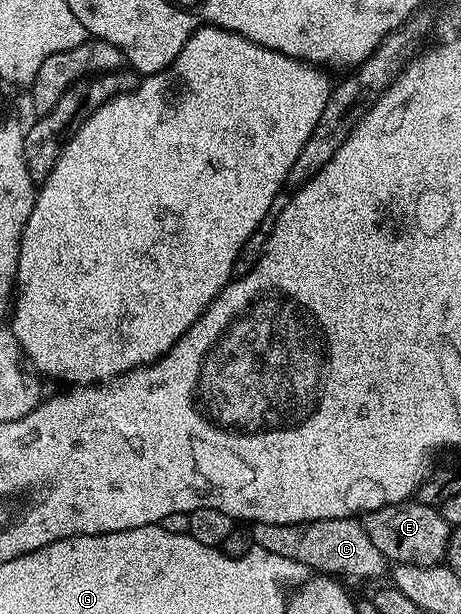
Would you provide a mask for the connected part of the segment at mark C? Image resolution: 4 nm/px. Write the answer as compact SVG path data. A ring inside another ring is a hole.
M356 517L352 518L328 518L318 522L296 522L295 524L267 524L266 522L252 523L253 546L263 548L263 552L275 552L275 556L287 556L287 560L295 560L303 564L310 572L316 572L321 576L336 576L345 578L377 578L387 570L387 560L375 544L371 544L371 536L367 536L364 525Z

